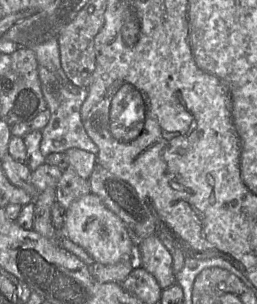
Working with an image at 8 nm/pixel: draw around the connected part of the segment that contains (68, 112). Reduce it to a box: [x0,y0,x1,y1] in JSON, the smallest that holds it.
[30,38,98,157]

